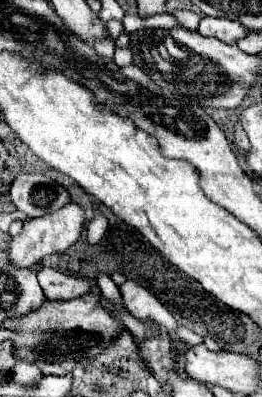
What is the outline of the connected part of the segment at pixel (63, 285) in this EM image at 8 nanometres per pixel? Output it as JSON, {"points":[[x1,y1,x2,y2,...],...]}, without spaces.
{"points":[[47,266,37,270,37,280,39,280,39,286,45,290,47,300,77,298,81,294,87,294,91,284,95,284,95,280,73,278,73,276,67,276,63,272,59,272,59,270,47,268]]}

